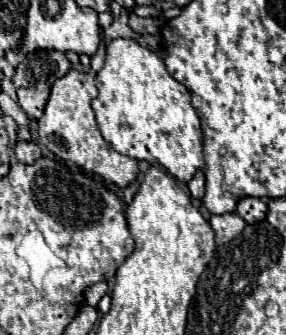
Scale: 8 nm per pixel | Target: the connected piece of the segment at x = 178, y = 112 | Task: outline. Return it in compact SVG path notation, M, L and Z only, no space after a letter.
M115 39L107 47L107 59L105 67L97 73L97 99L91 101L97 127L103 135L103 139L121 155L133 157L137 161L147 161L151 165L165 167L175 179L189 183L195 175L195 171L205 169L203 161L203 133L201 133L201 121L191 105L191 93L183 83L175 81L167 69L163 59L149 51L147 47L139 45L133 39Z

